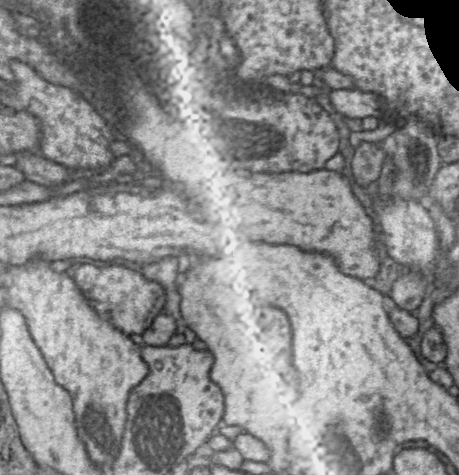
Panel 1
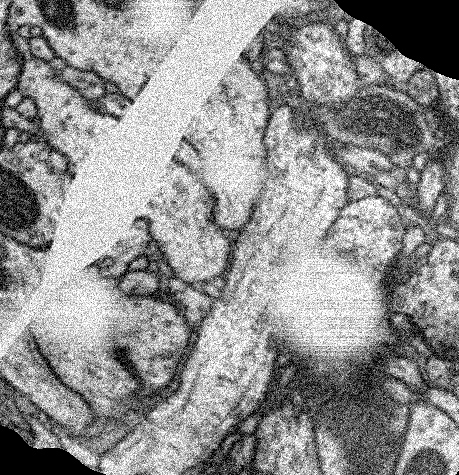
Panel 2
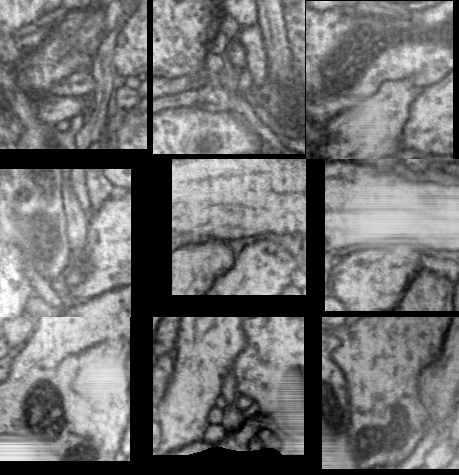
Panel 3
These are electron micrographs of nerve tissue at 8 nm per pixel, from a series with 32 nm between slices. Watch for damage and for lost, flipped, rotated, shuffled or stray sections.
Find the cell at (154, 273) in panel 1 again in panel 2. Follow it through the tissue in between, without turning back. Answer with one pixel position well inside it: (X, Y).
(197, 303)

